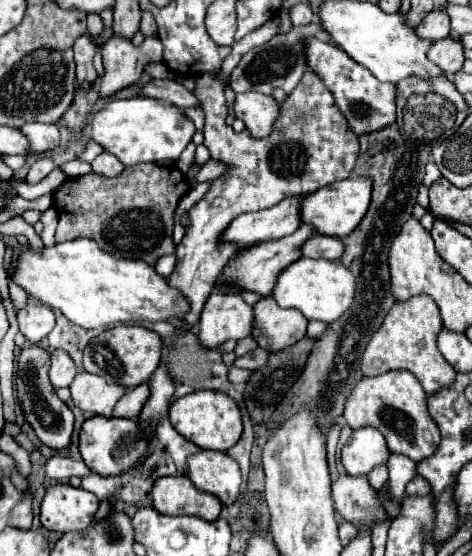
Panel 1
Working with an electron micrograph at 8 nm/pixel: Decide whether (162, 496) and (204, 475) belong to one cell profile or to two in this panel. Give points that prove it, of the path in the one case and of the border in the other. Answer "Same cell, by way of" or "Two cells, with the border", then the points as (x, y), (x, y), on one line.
Two cells, with the border (185, 473), (190, 482), (199, 491), (216, 495), (224, 506)

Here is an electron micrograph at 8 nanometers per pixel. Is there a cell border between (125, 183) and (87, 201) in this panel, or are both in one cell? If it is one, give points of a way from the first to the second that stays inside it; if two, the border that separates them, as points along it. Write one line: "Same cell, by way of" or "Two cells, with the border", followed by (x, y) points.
Same cell, by way of (107, 194)

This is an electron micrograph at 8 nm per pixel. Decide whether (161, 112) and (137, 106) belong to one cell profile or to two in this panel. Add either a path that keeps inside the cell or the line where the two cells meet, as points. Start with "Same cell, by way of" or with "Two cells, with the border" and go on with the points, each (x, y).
Same cell, by way of (149, 109)

